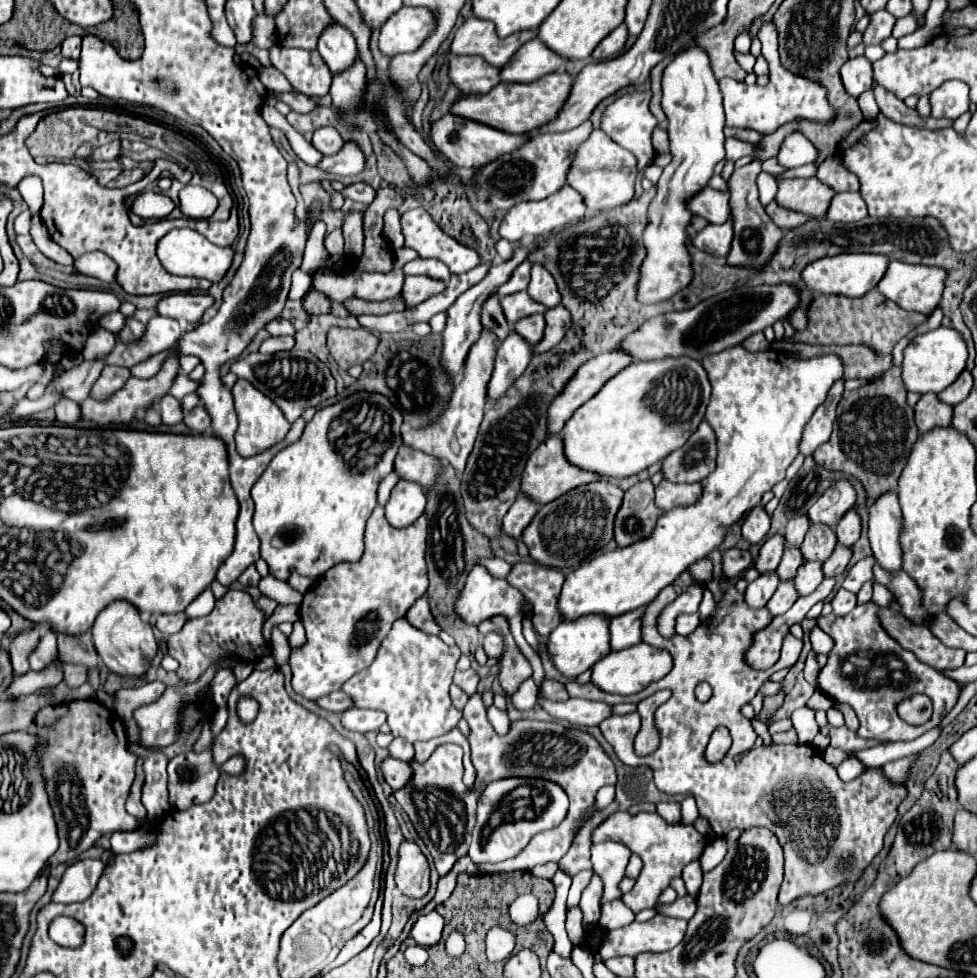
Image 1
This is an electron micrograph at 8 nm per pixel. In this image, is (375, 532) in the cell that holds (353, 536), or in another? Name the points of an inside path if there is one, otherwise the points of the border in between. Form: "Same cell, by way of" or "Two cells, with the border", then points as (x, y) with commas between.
Two cells, with the border (315, 580), (322, 578), (335, 566), (342, 563), (358, 562), (361, 559), (364, 552), (364, 533), (367, 520), (371, 517), (373, 510), (379, 506)

